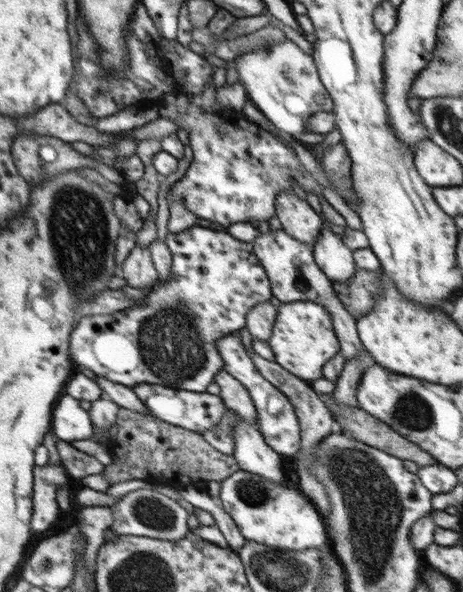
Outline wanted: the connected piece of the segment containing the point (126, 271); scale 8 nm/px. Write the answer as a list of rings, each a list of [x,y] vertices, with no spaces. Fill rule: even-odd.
[[[134,244],[130,254],[122,263],[122,276],[132,288],[153,288],[158,282],[159,274],[155,269],[151,252]]]

